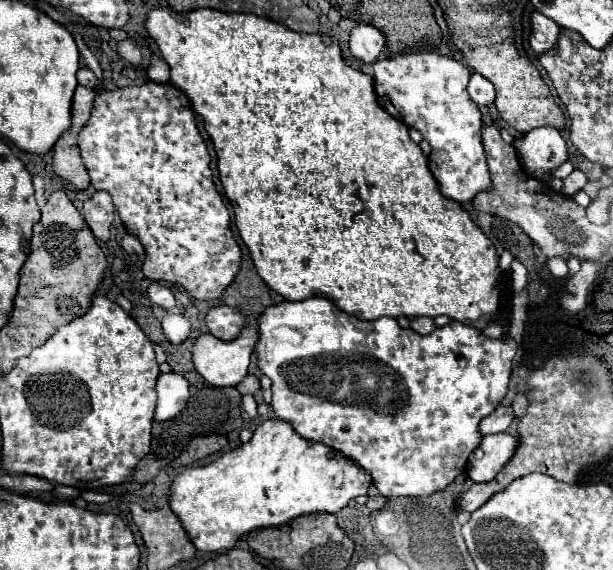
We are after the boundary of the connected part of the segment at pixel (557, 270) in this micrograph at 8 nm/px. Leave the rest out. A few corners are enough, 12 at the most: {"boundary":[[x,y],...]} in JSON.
{"boundary":[[559,257],[547,261],[555,279],[567,275],[567,263]]}

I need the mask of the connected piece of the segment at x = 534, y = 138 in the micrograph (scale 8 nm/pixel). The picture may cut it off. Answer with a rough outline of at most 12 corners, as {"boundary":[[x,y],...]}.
{"boundary":[[537,127],[515,143],[533,179],[567,161],[567,141],[555,127]]}

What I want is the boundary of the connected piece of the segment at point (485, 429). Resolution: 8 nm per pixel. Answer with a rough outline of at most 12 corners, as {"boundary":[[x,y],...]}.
{"boundary":[[499,405],[481,421],[481,433],[503,433],[515,415],[511,405]]}

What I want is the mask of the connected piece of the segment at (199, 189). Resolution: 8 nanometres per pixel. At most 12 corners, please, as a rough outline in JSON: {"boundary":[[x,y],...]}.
{"boundary":[[97,91],[77,137],[151,281],[215,301],[241,247],[189,99]]}

